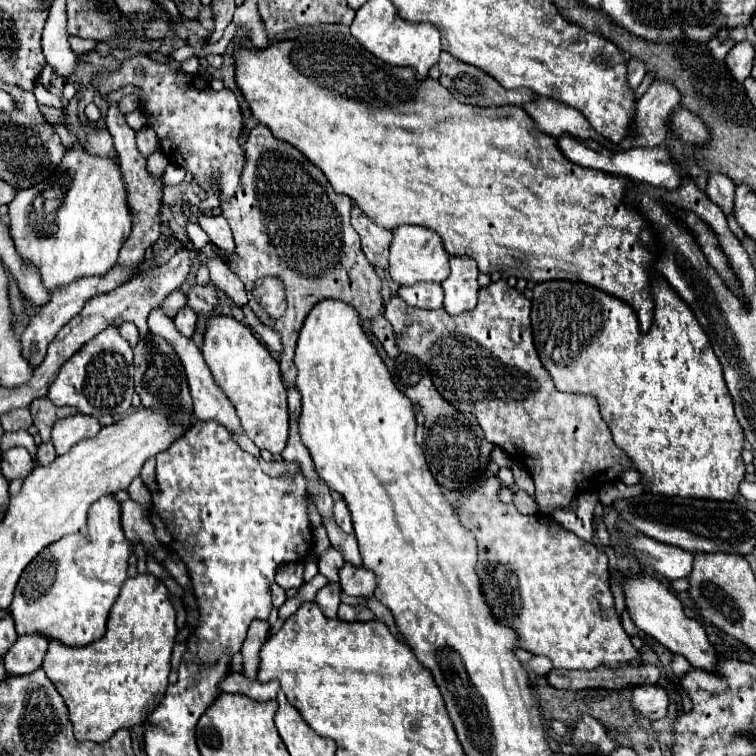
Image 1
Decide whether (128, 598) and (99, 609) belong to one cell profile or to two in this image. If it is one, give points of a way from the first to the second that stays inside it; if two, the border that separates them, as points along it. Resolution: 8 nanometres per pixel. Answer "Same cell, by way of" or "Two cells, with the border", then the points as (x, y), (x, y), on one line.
Two cells, with the border (84, 646), (100, 641), (101, 637), (105, 635), (109, 613), (119, 596), (123, 583), (128, 578)

